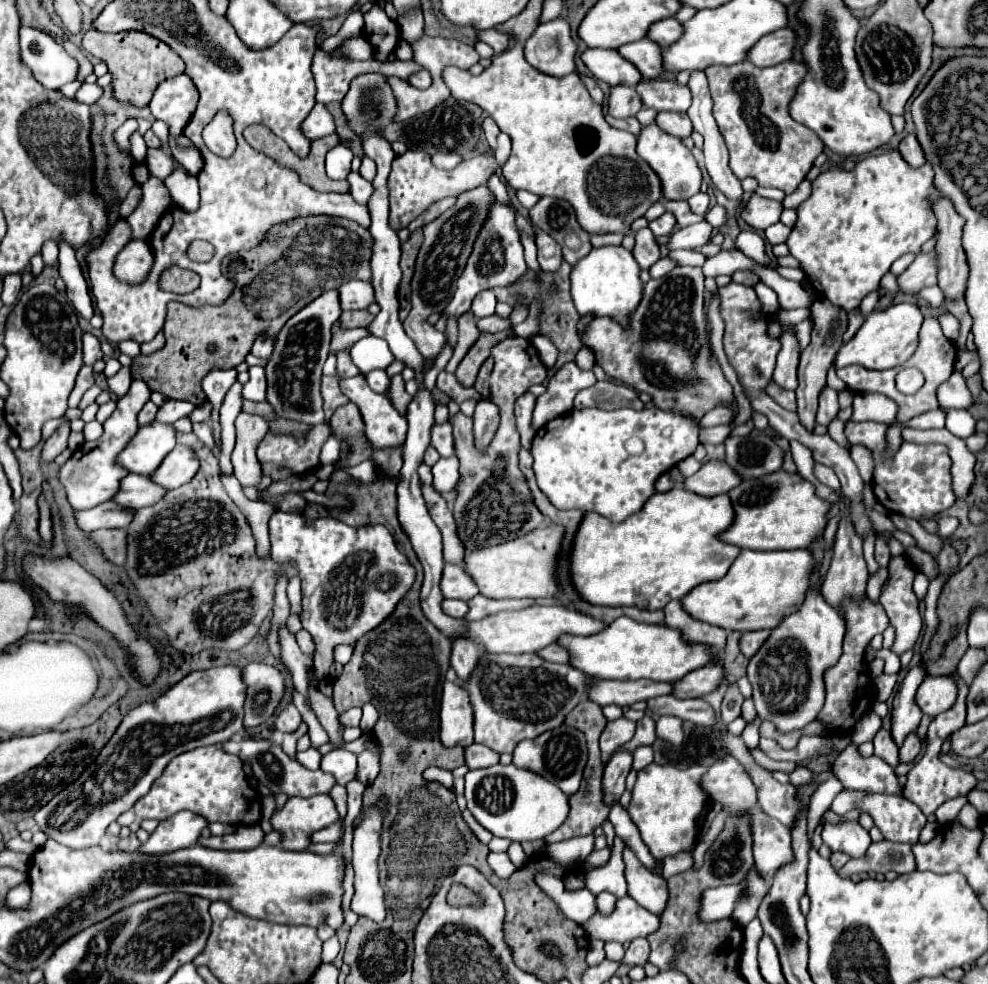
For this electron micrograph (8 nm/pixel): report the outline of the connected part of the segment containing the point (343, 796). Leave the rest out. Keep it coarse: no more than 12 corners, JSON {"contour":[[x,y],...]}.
{"contour":[[339,784],[331,790],[341,818],[347,814],[347,792]]}

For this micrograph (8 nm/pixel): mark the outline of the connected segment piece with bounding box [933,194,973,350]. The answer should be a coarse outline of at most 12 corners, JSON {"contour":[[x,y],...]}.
{"contour":[[939,194],[939,288],[943,306],[959,320],[957,348],[965,350],[971,316],[965,306],[967,256],[963,224]]}

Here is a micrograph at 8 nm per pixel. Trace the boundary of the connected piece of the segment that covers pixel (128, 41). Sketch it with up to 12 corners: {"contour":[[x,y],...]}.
{"contour":[[145,32],[83,34],[113,76],[113,96],[145,108],[157,84],[185,70]]}

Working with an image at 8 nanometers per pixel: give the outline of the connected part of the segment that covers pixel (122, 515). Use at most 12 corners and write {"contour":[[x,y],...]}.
{"contour":[[107,500],[77,512],[83,532],[127,528],[133,510]]}

